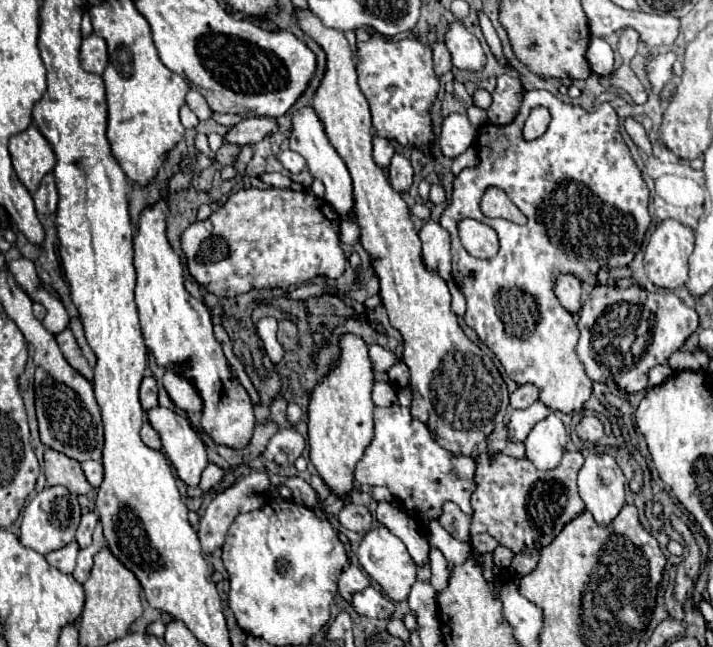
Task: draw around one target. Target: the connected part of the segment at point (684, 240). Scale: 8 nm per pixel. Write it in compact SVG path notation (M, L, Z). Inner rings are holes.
M667 219L663 223L657 225L657 229L653 231L647 251L645 251L645 273L649 277L649 281L657 287L665 287L665 289L675 289L687 283L687 259L693 253L695 247L695 237L693 237L693 229L689 229L687 225Z

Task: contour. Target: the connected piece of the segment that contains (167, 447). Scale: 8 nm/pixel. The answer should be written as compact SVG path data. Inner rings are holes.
M155 407L155 409L147 411L147 419L149 419L151 427L159 433L161 445L163 445L161 449L167 455L167 459L171 461L177 477L187 487L197 487L199 479L201 479L201 473L207 467L207 451L205 451L205 445L201 443L201 439L197 437L197 433L193 431L193 427L189 425L189 421L181 415L177 415L175 411L165 409L165 407Z

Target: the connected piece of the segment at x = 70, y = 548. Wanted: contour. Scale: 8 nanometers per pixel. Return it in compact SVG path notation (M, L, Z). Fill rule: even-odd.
M73 541L69 545L65 545L63 549L57 549L57 551L51 551L45 555L47 563L51 567L57 567L59 571L63 573L71 573L75 569L75 559L77 559L77 553L79 553L79 545Z

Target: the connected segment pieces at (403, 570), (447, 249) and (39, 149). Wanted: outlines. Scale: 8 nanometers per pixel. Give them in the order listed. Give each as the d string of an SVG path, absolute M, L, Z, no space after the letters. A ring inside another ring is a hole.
M377 527L377 529L367 531L363 535L361 545L359 545L357 557L359 557L361 567L369 573L369 577L373 581L377 581L393 601L403 601L403 599L409 597L409 589L417 581L415 579L417 567L415 567L415 561L409 555L405 543L399 537L395 537L387 527Z
M427 221L419 231L423 243L423 263L429 271L445 281L451 279L451 239L449 233L435 221Z
M35 125L9 139L9 153L13 169L29 193L37 191L41 179L55 167L55 153Z

